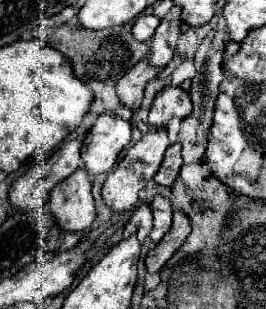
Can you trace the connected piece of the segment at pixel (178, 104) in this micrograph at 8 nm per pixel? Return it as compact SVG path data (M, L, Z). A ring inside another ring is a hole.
M167 86L155 96L149 112L149 124L153 128L165 128L171 118L187 118L191 114L191 98L185 90Z

